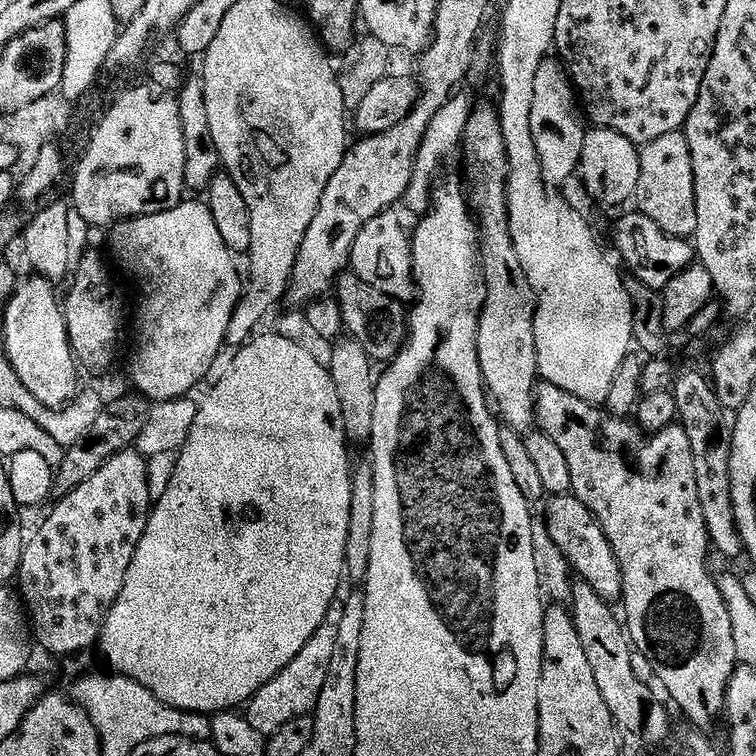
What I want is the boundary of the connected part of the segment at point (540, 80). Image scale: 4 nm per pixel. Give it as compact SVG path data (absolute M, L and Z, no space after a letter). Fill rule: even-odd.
M554 58L545 59L534 80L530 126L539 160L539 171L544 184L548 186L566 183L571 176L577 175L580 166L586 124L578 111L578 100L577 97L575 100L574 94L576 95L576 92L565 65Z

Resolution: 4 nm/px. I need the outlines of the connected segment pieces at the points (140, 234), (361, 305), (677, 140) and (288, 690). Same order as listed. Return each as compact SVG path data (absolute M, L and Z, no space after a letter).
M181 202L177 208L171 208L165 212L155 212L152 216L135 217L127 222L119 223L111 229L112 248L116 251L116 256L120 259L121 266L136 279L136 284L140 287L140 328L144 333L140 336L140 345L137 346L136 357L132 360L132 380L136 383L135 391L152 402L187 397L189 395L188 391L211 370L212 363L215 362L216 355L219 354L220 347L224 344L224 336L226 340L229 335L228 327L232 321L232 315L236 313L236 306L239 304L242 295L242 280L240 284L240 276L236 273L236 264L232 261L233 253L228 245L225 244L207 203L188 203Z
M351 270L341 272L340 276L336 278L334 298L340 303L340 313L344 319L344 326L347 333L365 348L370 360L373 362L379 362L379 360L391 362L398 355L401 348L404 347L406 339L405 305L392 296L382 294L382 290L374 290L374 286L362 282L362 278L358 278L355 272Z
M683 131L671 132L643 145L635 199L640 200L639 211L649 216L668 235L688 238L695 233L696 175L688 138Z
M336 614L329 615L310 642L270 682L263 684L246 705L246 718L260 736L268 738L299 716L307 716L315 709L322 694L322 686L330 679L332 659L336 656L336 639L340 636L340 620Z

